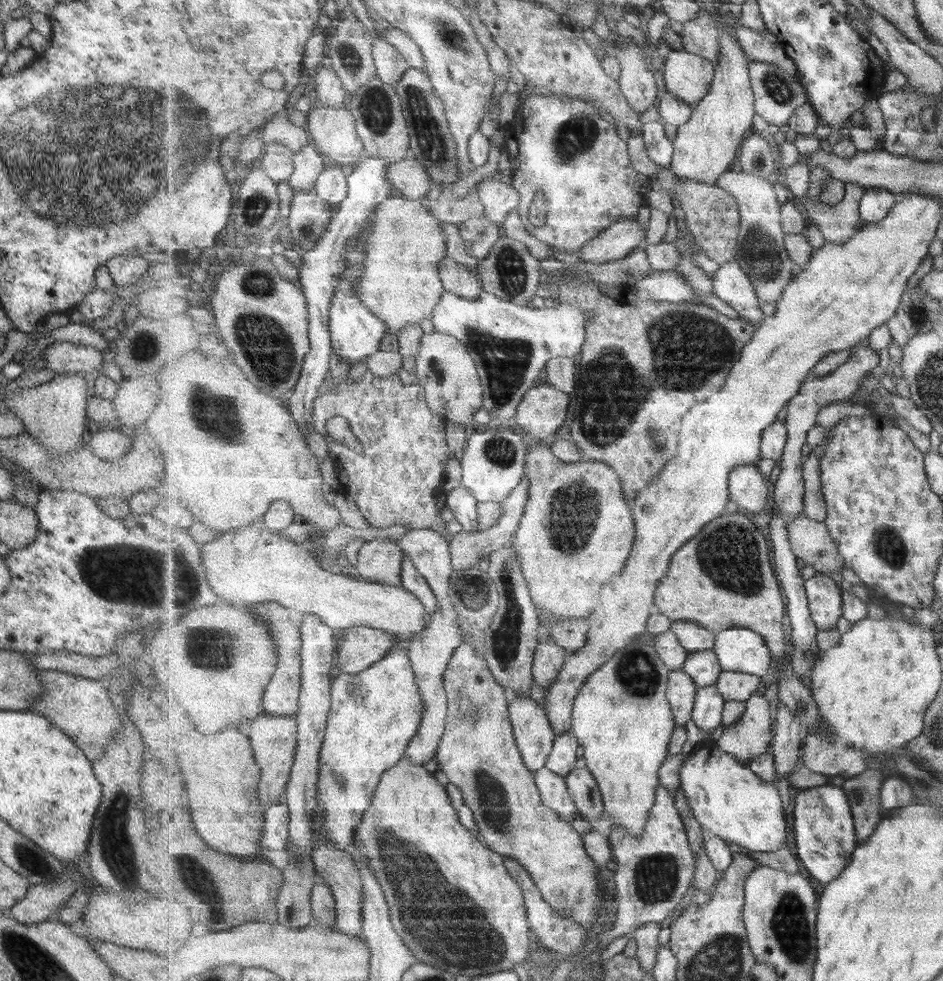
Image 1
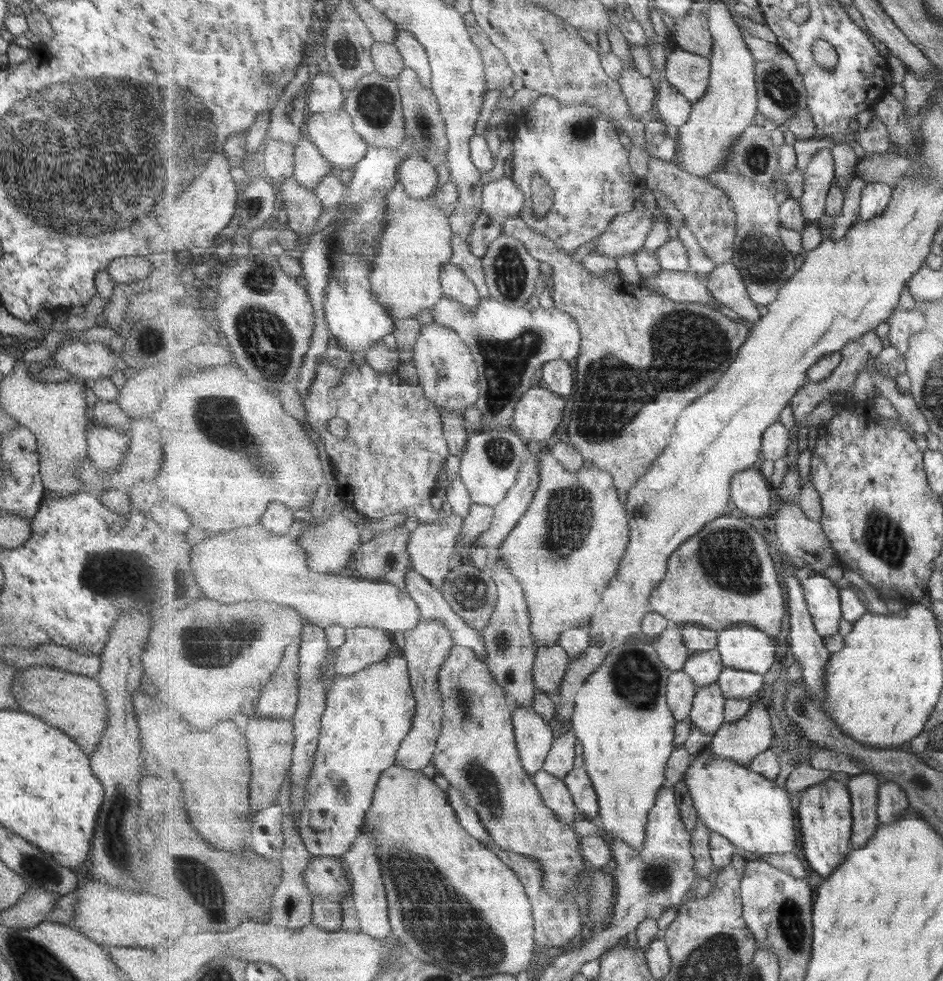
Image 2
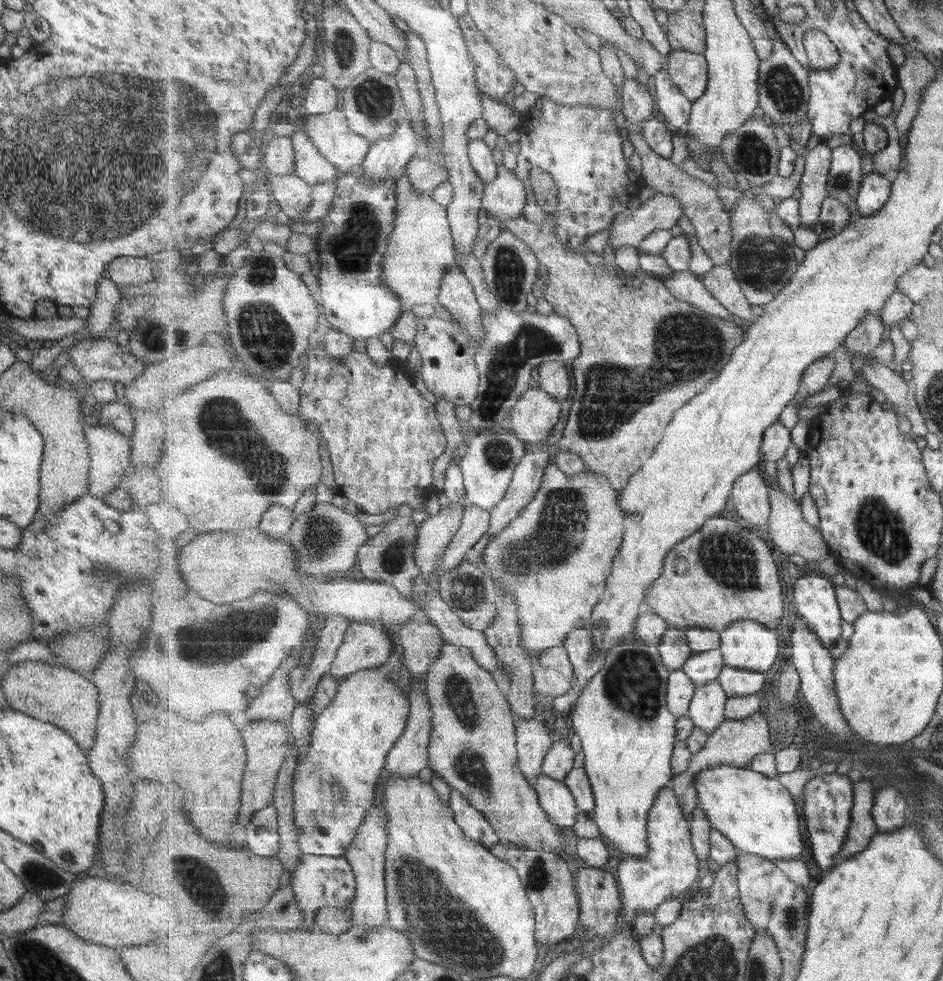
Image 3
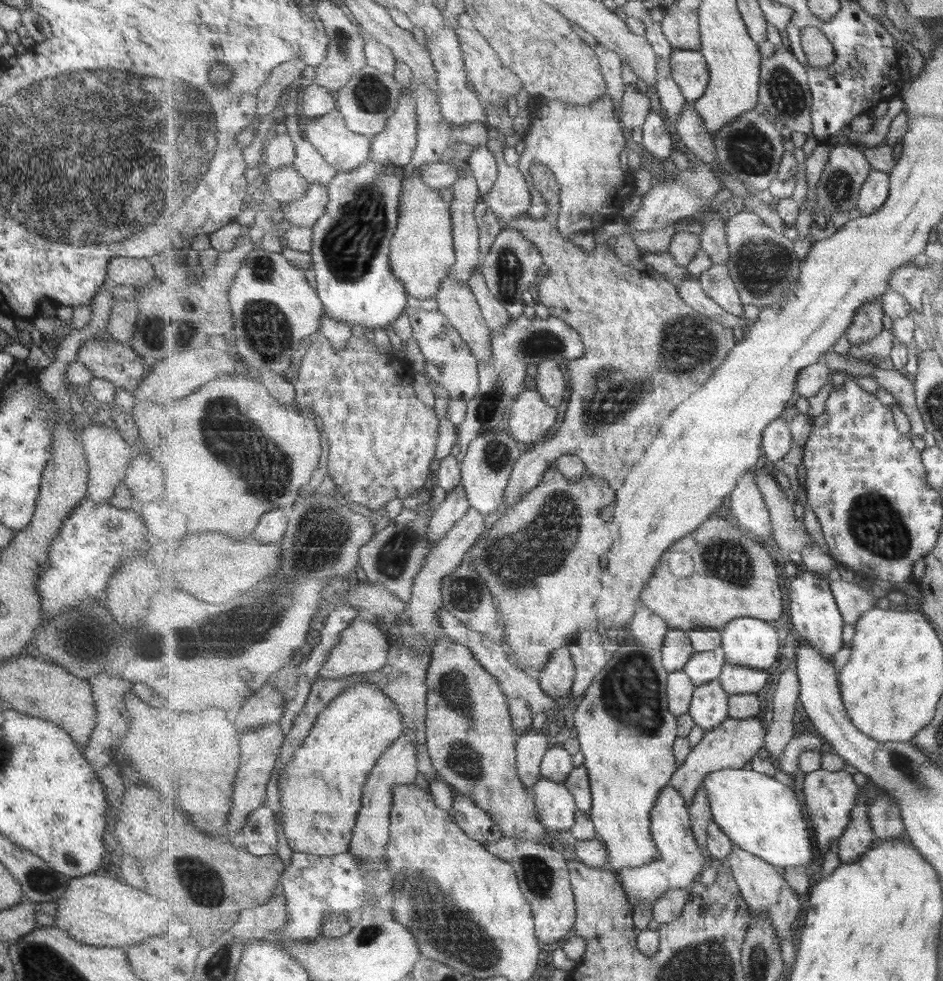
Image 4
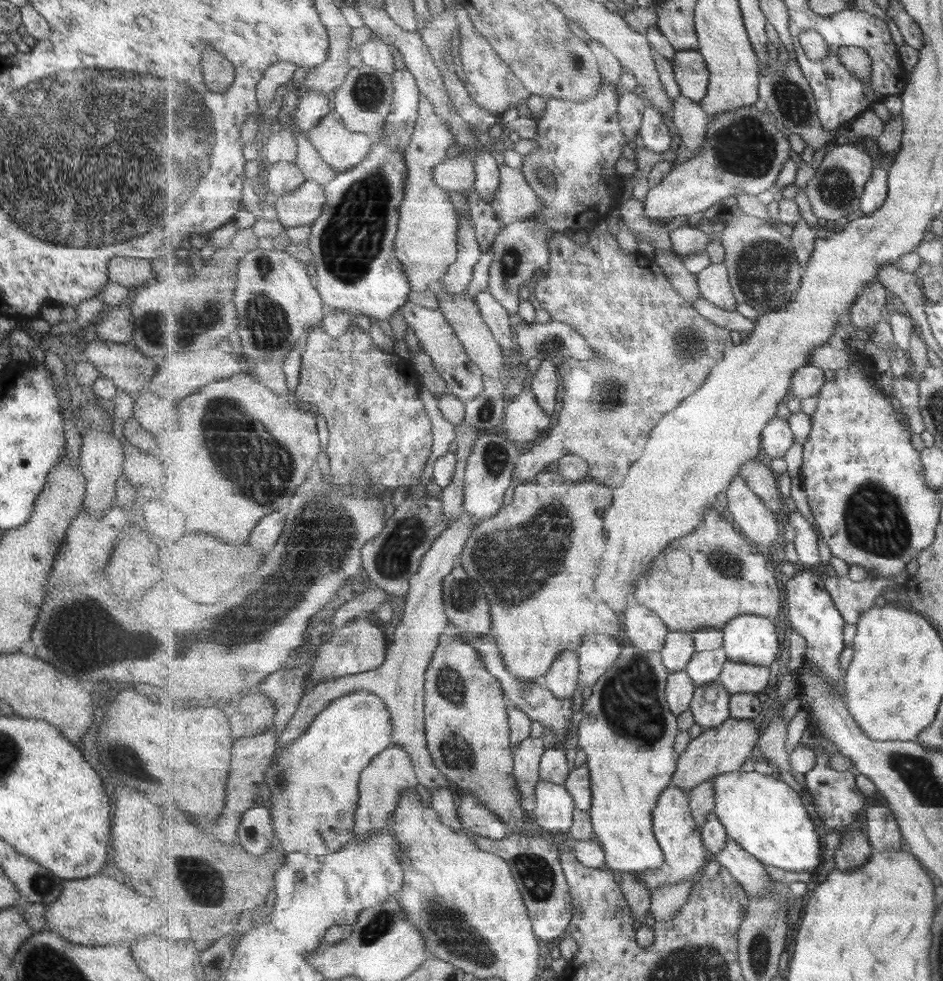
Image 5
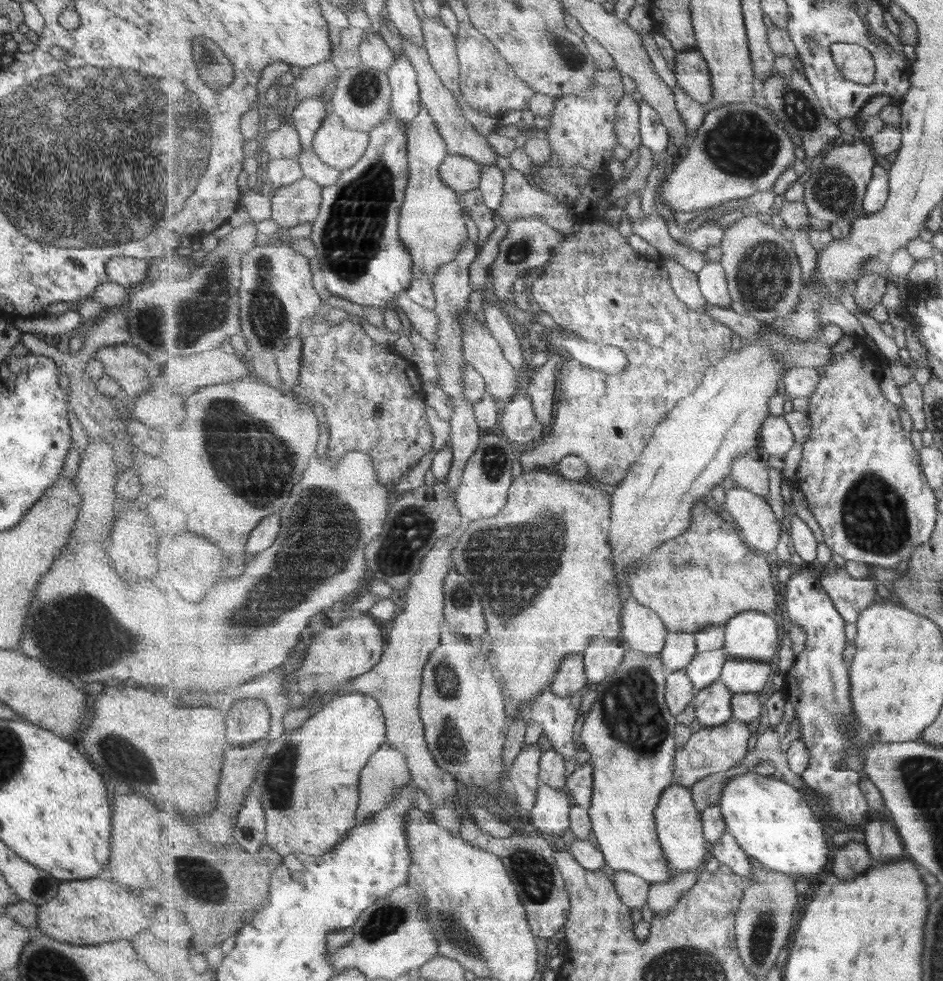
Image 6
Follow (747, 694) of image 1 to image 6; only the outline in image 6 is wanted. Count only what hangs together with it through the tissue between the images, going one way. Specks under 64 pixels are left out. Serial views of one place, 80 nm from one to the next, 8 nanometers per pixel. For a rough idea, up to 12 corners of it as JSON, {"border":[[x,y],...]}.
{"border":[[729,658],[720,681],[733,693],[759,693],[769,663]]}

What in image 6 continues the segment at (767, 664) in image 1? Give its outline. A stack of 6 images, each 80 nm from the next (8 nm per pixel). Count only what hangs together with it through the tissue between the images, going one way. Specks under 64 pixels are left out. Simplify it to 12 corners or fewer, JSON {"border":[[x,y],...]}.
{"border":[[742,612],[726,624],[730,658],[769,663],[777,618]]}

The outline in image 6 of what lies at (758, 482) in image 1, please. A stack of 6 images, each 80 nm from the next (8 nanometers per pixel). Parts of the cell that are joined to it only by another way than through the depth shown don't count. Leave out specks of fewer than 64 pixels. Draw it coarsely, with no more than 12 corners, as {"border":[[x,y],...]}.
{"border":[[733,477],[725,508],[760,554],[773,552],[781,524],[763,496]]}

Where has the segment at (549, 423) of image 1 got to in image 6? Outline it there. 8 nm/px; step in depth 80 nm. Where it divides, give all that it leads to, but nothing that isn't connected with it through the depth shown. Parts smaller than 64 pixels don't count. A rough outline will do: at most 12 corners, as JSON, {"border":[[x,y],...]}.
{"border":[[528,394],[503,407],[503,436],[524,449],[547,433]]}

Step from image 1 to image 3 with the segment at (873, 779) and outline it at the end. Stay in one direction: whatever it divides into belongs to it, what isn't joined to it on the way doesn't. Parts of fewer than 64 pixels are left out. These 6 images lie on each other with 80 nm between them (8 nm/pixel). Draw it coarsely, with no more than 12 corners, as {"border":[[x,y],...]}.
{"border":[[854,782],[853,819],[840,854],[867,850],[880,832],[874,817],[873,785]]}

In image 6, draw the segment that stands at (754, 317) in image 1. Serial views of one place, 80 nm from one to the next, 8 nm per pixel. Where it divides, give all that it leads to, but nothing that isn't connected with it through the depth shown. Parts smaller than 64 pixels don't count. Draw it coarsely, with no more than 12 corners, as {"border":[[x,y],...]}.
{"border":[[708,262],[698,274],[707,303],[730,309],[727,273]]}

